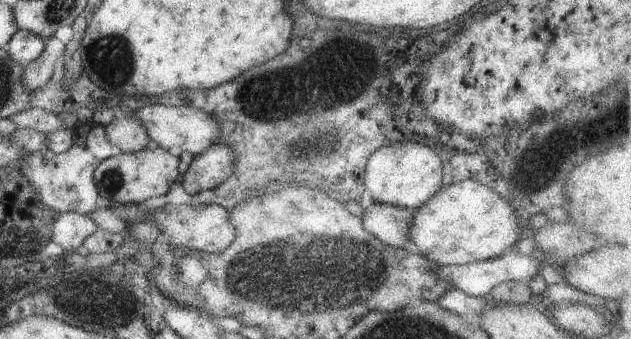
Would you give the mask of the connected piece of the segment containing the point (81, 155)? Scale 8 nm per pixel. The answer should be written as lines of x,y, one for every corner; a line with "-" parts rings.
76,122
72,146
62,154
44,149
30,153
21,164
21,173
27,178
28,186
40,196
40,200
49,209
58,213
91,213
96,209
98,189
94,182
94,171
104,159
113,157
121,150
113,145
105,135
104,126
94,122

